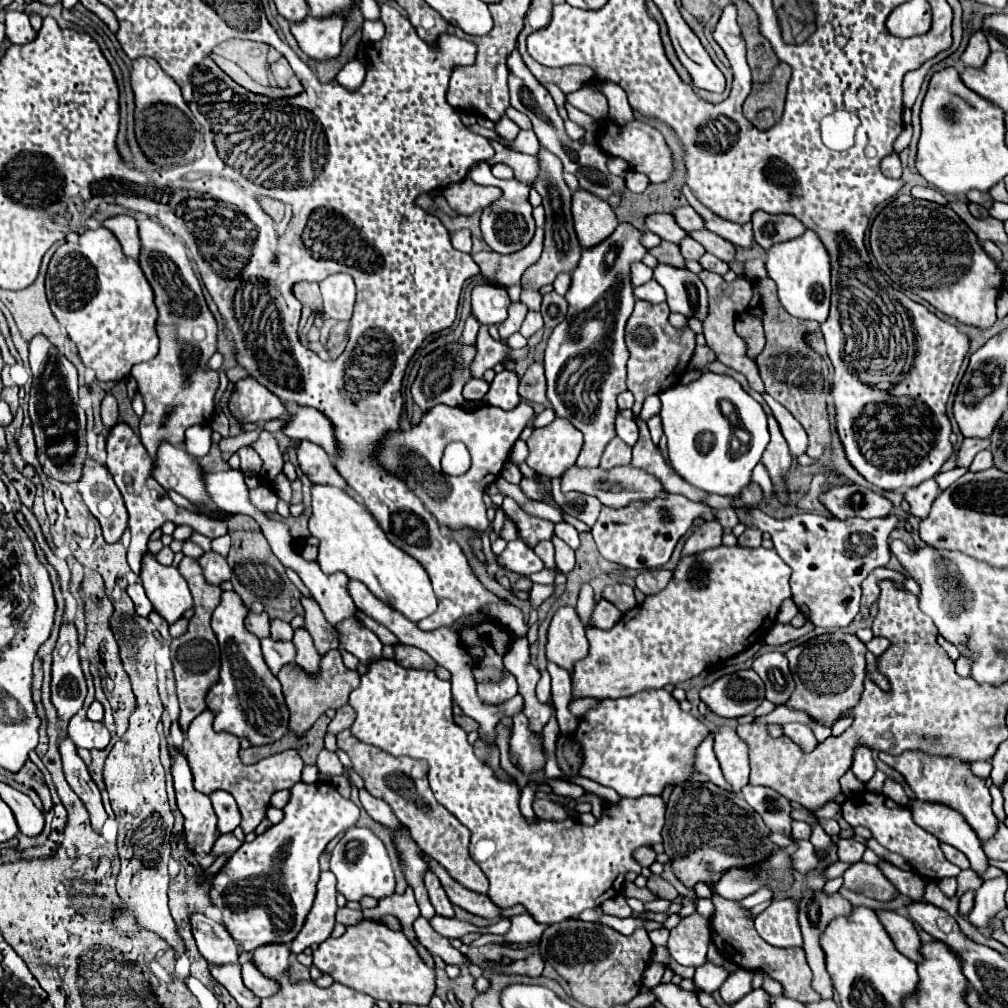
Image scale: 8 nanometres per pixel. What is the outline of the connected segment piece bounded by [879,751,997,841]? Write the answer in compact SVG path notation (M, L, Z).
M905 751L903 755L879 753L879 759L905 777L905 781L909 783L909 787L913 789L917 799L943 803L943 805L957 809L969 821L969 825L973 827L973 831L977 833L977 837L981 841L989 839L995 833L997 819L991 811L991 795L989 795L989 789L985 785L985 779L973 775L965 761L943 757L943 755L923 755L921 751L919 753L917 751Z

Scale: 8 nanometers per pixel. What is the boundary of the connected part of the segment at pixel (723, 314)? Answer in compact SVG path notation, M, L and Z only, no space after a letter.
M701 271L701 273L699 273L699 279L703 281L703 285L705 285L707 291L709 291L709 293L707 293L707 295L709 295L709 315L707 315L707 319L703 321L703 335L705 335L705 339L707 339L709 349L715 351L717 359L719 359L723 365L727 365L727 367L731 367L731 369L743 373L743 375L747 377L749 385L751 385L757 393L763 393L765 389L763 389L763 381L761 381L761 377L759 377L757 365L753 363L753 359L747 357L747 353L745 353L745 351L747 351L745 341L743 341L743 339L735 333L735 329L733 329L737 311L743 311L743 309L749 307L749 301L751 301L751 281L747 281L745 277L737 277L735 281L727 283L721 275L711 273L711 271Z

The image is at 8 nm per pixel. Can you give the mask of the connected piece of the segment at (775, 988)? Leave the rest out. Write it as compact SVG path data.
M754 971L754 974L761 977L763 980L762 988L768 992L770 995L783 996L783 988L780 983L771 979L765 972L763 971Z

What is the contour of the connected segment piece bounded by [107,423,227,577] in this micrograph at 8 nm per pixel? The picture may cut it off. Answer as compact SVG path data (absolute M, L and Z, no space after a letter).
M117 423L109 437L107 437L107 469L113 475L113 481L117 483L123 499L125 499L125 507L129 511L129 529L131 529L131 545L129 545L129 553L127 553L127 561L131 565L131 571L139 577L141 571L141 561L143 555L147 553L147 541L149 535L159 529L166 521L173 521L175 525L189 525L193 527L197 533L215 539L227 533L227 523L225 521L217 521L217 519L209 519L201 513L193 513L185 507L177 507L167 491L155 483L155 479L151 479L151 469L153 467L153 459L147 455L147 449L143 447L141 439L131 431L129 425L125 423Z

